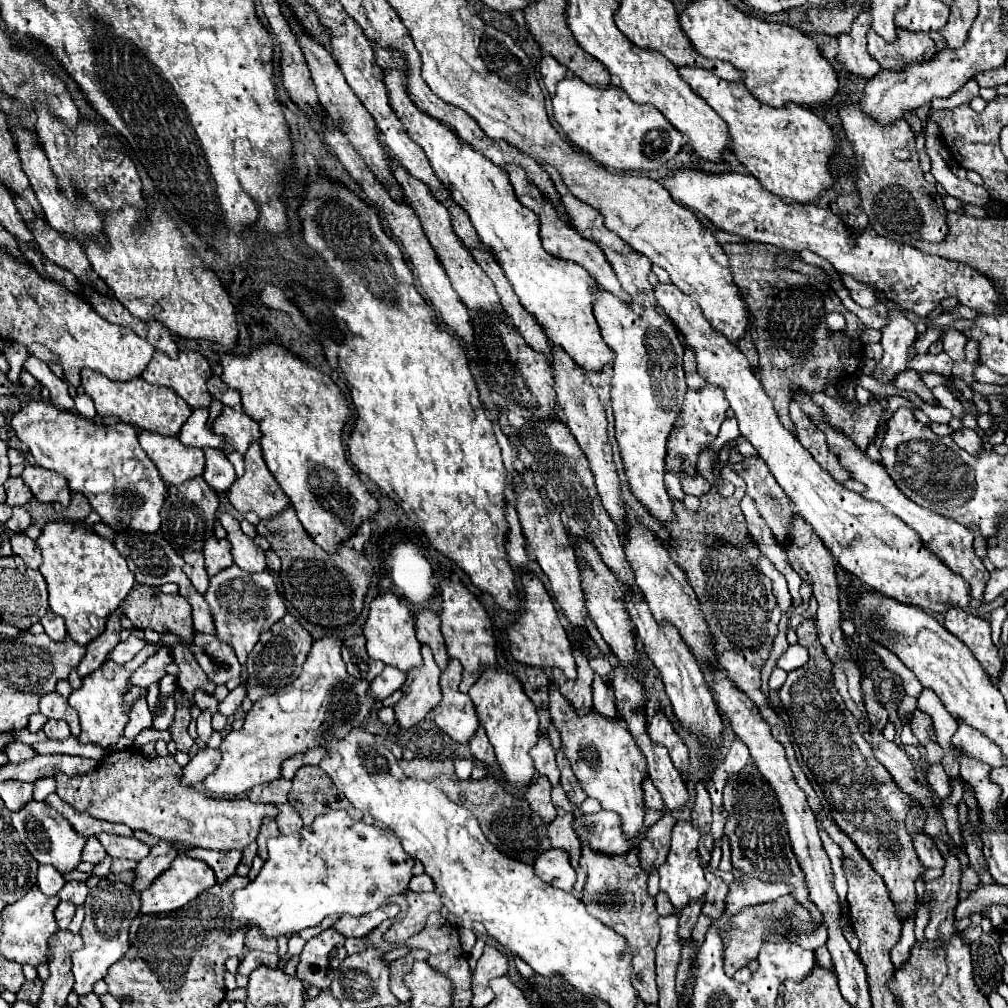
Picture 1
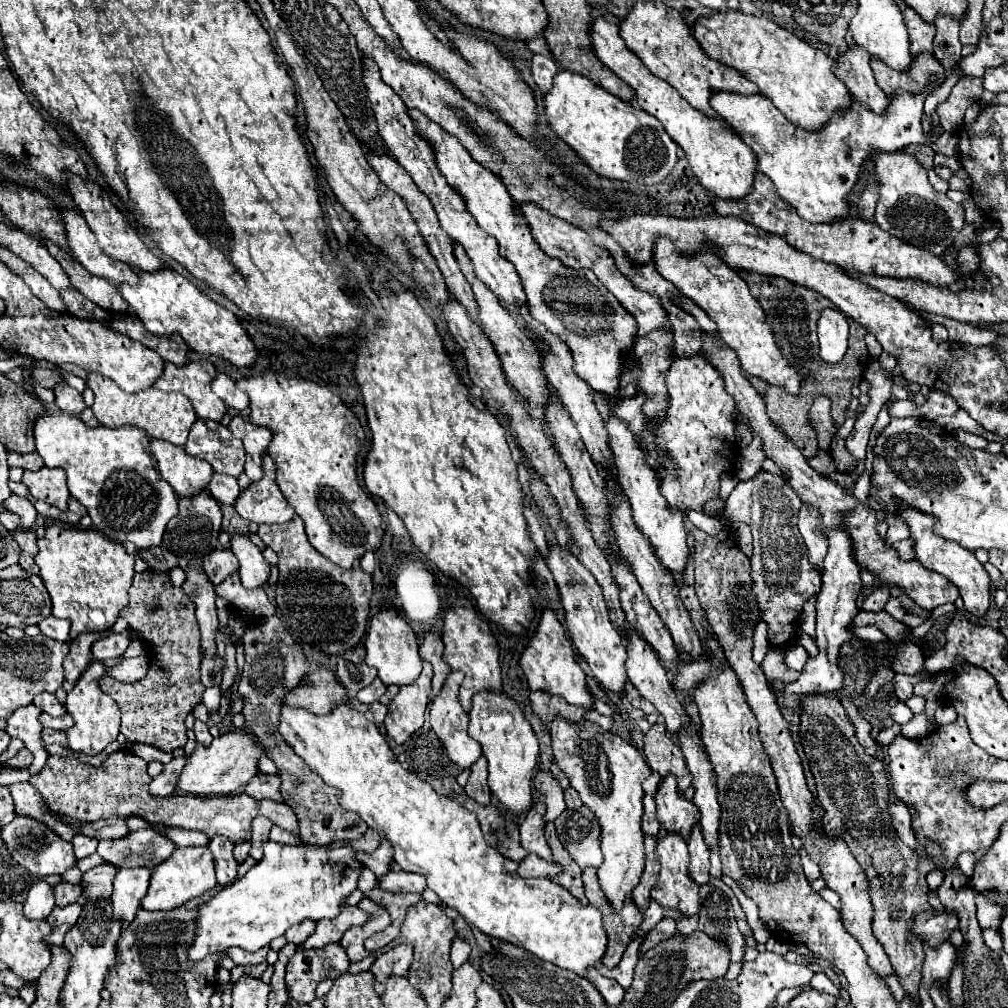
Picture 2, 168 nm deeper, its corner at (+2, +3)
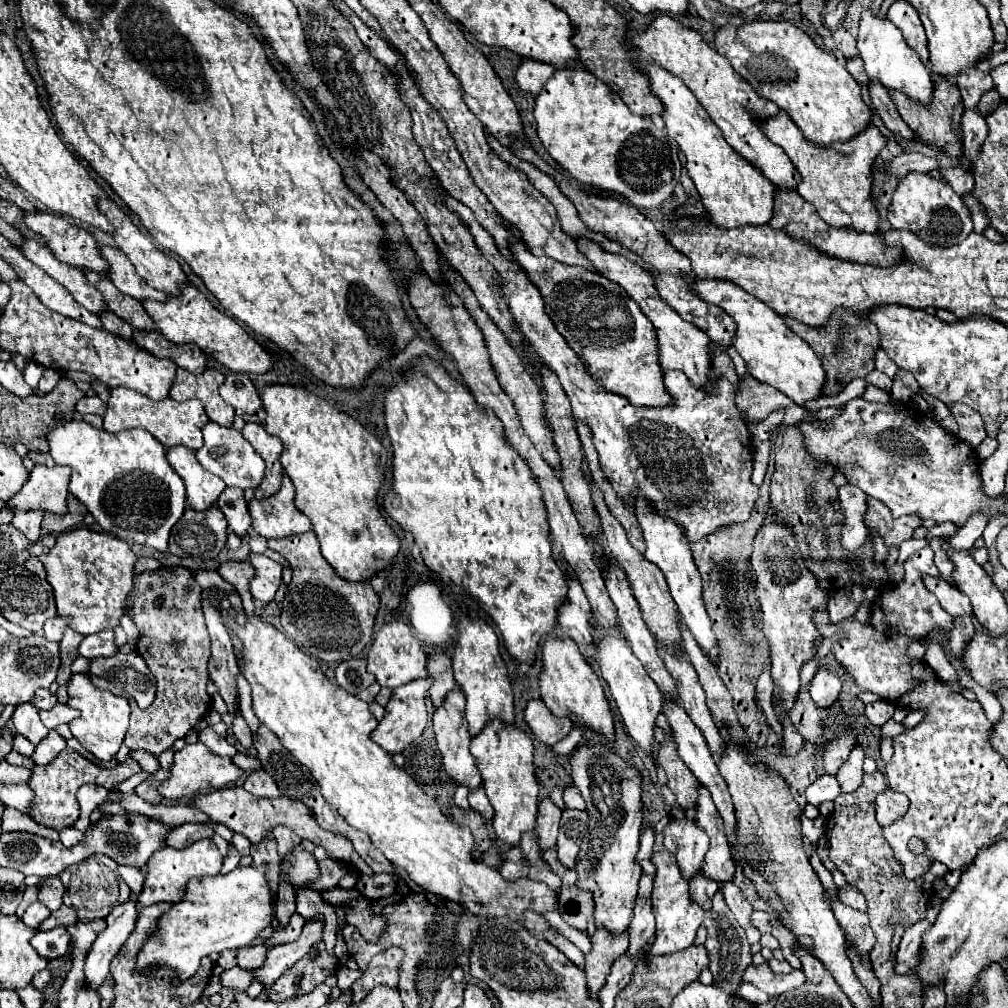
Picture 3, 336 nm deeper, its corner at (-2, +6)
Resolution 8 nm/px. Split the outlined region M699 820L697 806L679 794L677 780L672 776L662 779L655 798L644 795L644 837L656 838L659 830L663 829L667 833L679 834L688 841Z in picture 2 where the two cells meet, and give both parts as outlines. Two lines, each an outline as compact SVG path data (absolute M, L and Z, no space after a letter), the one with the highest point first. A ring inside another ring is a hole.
M674 777L662 779L654 801L660 829L667 833L679 834L688 841L691 831L698 825L700 813L693 801L690 802L679 794Z
M644 795L644 814L642 817L642 831L644 837L656 838L660 824L657 821L656 804L654 798Z

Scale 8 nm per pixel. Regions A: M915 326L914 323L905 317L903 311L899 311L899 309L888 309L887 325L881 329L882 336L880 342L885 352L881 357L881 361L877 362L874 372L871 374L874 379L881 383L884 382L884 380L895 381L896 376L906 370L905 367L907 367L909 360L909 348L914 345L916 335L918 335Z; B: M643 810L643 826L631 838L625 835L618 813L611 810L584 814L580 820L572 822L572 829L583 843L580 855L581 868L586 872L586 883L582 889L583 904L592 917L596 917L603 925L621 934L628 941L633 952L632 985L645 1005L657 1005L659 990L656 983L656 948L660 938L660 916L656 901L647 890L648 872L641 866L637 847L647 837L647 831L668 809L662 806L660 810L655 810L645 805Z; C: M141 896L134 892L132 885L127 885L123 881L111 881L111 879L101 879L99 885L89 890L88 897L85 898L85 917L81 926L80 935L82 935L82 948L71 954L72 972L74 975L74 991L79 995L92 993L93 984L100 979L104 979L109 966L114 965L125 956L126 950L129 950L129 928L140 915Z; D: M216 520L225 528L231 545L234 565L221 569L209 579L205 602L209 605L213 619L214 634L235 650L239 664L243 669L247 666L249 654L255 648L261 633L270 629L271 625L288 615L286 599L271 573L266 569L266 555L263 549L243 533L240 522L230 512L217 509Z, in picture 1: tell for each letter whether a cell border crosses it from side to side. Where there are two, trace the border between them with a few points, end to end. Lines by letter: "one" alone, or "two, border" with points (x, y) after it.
A: one
B: two, border (583, 843), (608, 854), (620, 854), (631, 847), (636, 847)
C: one
D: two, border (234, 564), (250, 571), (265, 569)

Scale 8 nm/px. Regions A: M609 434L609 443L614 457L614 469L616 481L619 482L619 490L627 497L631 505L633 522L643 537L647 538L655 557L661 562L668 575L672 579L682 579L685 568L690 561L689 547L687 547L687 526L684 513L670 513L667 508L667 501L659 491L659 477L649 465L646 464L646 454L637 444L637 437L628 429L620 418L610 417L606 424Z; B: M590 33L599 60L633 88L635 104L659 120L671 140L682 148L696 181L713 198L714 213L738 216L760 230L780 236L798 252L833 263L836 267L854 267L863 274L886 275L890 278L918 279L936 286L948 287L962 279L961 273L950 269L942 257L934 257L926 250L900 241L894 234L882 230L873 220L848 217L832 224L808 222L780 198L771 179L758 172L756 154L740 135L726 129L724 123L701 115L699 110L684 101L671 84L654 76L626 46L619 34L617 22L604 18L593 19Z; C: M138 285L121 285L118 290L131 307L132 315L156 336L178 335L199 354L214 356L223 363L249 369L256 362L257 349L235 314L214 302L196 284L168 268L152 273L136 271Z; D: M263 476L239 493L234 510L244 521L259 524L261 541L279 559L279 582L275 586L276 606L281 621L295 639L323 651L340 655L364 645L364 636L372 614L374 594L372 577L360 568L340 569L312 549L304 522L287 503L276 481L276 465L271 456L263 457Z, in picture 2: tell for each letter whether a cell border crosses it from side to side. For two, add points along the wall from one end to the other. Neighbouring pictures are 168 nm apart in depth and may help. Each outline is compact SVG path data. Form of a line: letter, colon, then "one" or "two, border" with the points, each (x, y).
A: one
B: two, border (758, 172), (753, 178), (750, 192), (740, 200), (713, 198)
C: one
D: two, border (297, 516), (282, 524), (259, 525)

